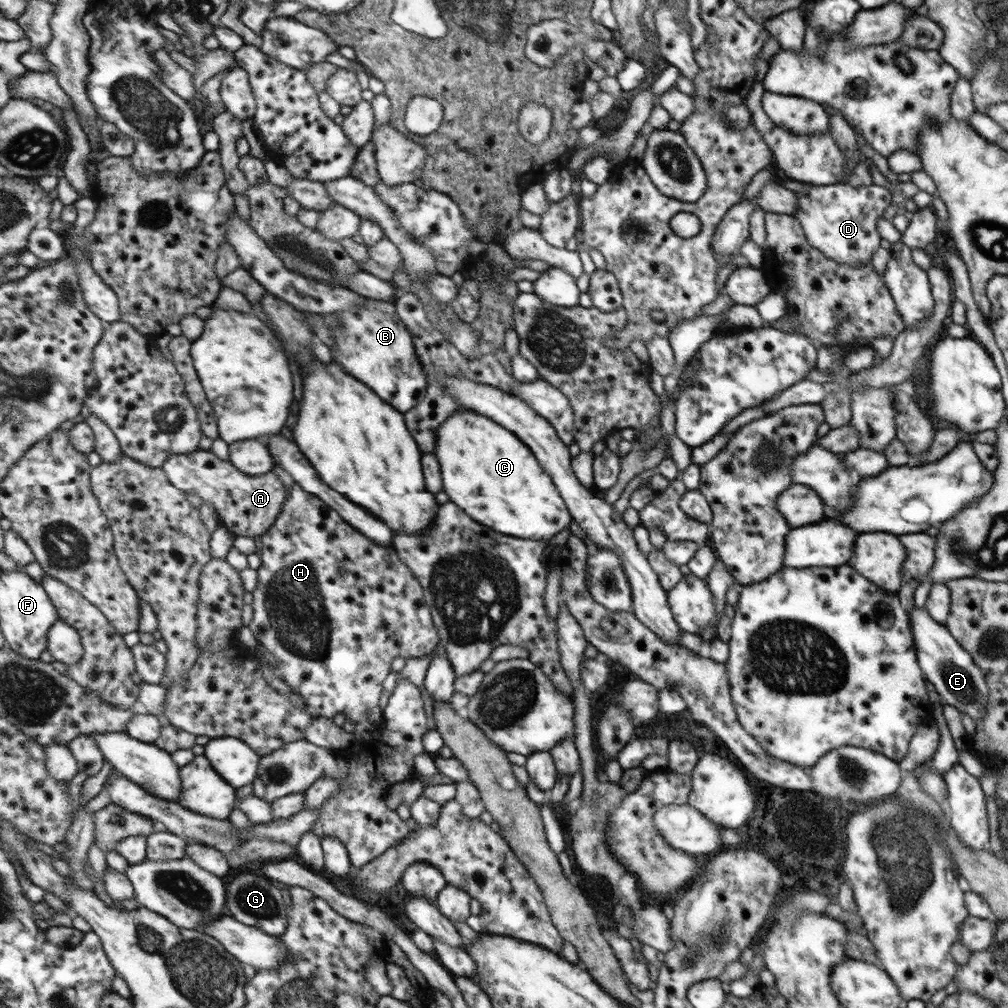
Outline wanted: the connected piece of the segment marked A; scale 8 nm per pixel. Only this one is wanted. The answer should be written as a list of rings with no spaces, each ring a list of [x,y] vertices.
[[[198,450],[172,456],[163,468],[177,488],[186,493],[195,493],[204,502],[213,505],[219,515],[219,522],[228,526],[237,536],[263,538],[275,527],[283,515],[284,504],[288,503],[291,496],[291,490],[276,470],[268,475],[249,476],[230,460],[226,462],[211,451]]]

